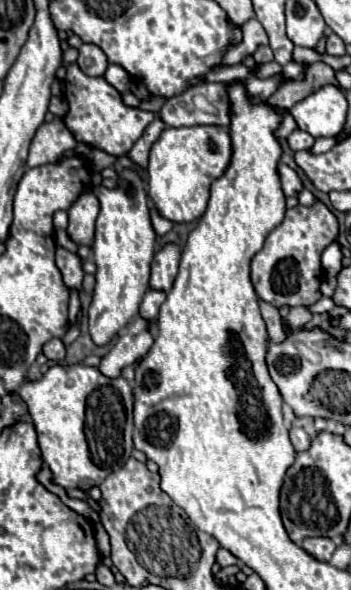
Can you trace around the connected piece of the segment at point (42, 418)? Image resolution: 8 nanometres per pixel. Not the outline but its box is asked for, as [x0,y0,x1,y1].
[18,363,132,491]

